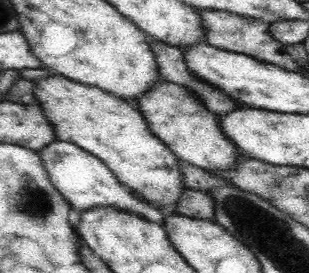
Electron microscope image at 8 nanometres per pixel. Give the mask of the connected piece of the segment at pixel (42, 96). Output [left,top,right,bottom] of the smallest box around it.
[33,72,185,215]

